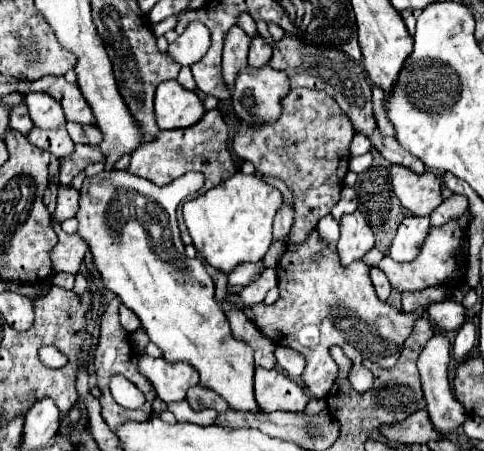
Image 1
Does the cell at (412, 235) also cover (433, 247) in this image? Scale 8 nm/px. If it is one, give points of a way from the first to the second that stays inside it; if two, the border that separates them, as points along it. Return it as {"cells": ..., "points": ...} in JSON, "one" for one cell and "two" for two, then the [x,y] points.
{"cells":"two","points":[[388,256],[393,261],[398,262],[414,261],[432,227]]}

